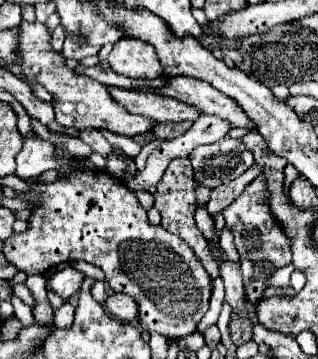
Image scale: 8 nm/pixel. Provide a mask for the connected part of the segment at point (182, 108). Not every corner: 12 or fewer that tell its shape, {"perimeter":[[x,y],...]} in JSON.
{"perimeter":[[108,88],[128,112],[156,122],[196,120],[202,112],[180,100]]}

